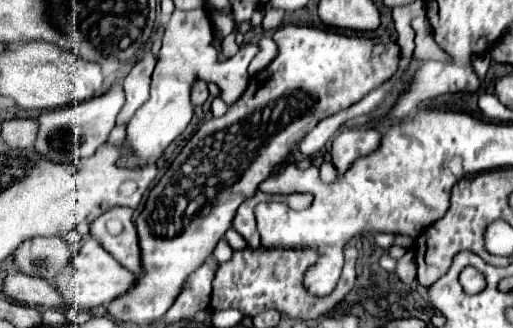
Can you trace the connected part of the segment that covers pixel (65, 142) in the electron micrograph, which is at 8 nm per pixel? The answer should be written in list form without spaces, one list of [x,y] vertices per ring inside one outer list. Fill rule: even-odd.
[[[111,86],[105,94],[89,98],[87,102],[77,102],[65,108],[55,108],[43,112],[39,120],[39,134],[35,142],[35,150],[39,154],[45,154],[45,158],[53,158],[53,162],[73,162],[77,156],[85,158],[91,156],[97,146],[101,146],[107,138],[109,132],[115,126],[117,114],[121,112],[125,104],[125,94],[121,86]]]

